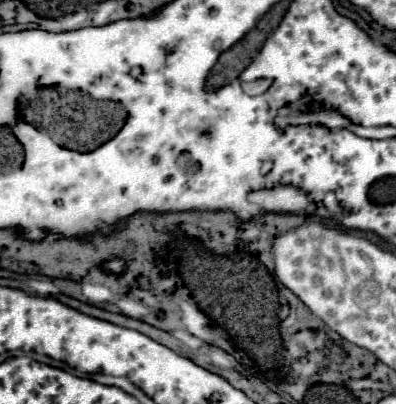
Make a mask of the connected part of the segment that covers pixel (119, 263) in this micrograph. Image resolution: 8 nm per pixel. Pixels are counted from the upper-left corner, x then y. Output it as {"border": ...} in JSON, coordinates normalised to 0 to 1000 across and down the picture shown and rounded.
{"border":[[[280,639],[270,649],[260,649],[260,668],[275,678],[306,678],[316,668],[316,644],[311,639]]]}

